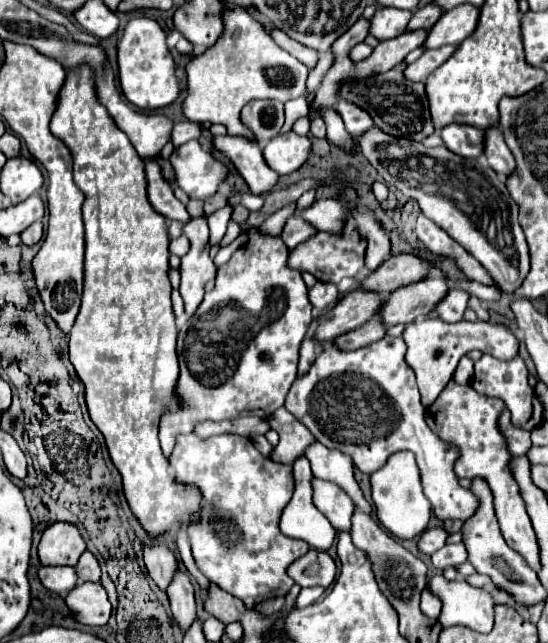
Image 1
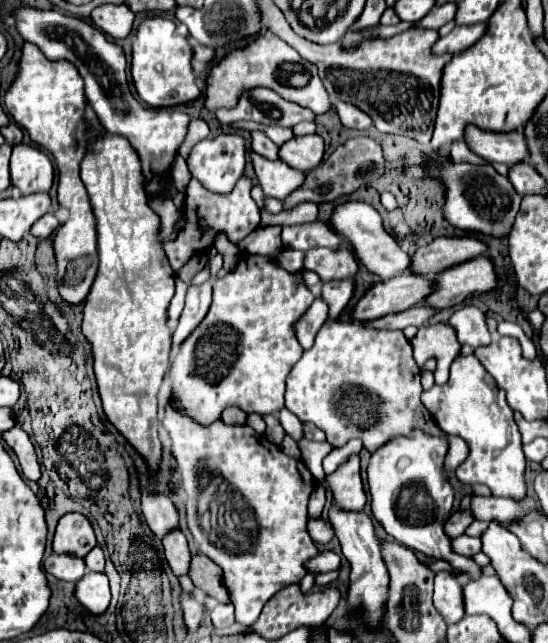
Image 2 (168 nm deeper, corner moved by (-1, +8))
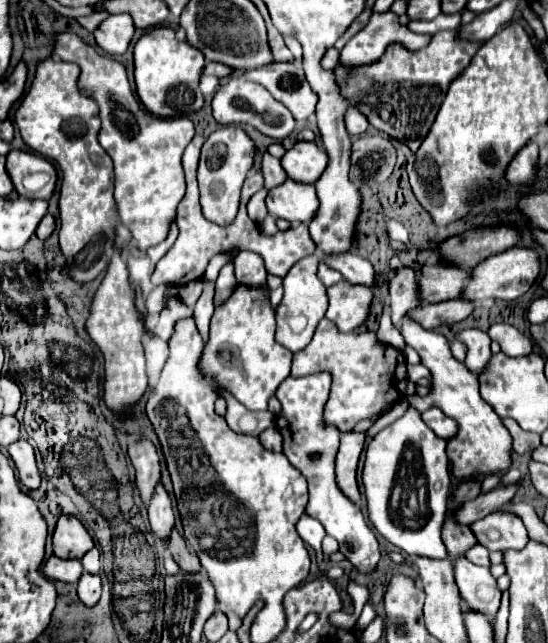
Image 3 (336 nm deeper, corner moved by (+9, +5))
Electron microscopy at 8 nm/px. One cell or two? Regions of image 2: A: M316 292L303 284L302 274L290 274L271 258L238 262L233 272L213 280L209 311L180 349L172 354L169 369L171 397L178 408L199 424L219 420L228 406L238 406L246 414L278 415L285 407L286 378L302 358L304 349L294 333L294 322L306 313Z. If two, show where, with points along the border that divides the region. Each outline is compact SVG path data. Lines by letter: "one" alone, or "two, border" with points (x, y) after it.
A: one

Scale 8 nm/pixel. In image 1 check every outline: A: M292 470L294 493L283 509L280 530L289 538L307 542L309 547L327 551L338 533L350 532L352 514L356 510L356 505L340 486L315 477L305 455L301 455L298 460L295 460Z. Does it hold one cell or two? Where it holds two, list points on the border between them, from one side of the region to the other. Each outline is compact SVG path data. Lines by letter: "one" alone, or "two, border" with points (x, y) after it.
A: two, border (316, 477), (312, 481), (312, 502), (337, 533)

